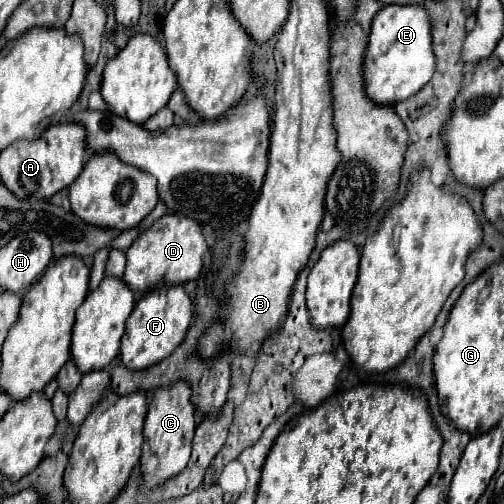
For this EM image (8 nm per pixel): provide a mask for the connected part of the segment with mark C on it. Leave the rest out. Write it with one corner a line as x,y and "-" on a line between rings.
175,382
169,388
159,388
153,394
153,402
149,406
145,418
145,442
141,456
141,482
145,490
161,486
171,476
177,476
189,462
191,456
191,440
195,432
195,408
189,404
189,388
183,382

